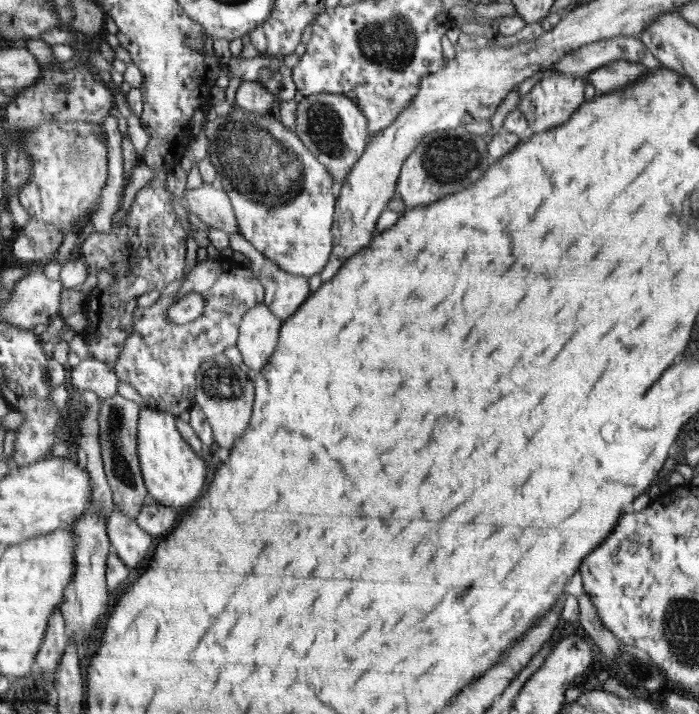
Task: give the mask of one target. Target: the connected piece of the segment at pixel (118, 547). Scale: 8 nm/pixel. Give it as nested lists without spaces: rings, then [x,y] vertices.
[[[115,506],[108,519],[108,538],[111,538],[114,551],[128,568],[138,568],[146,558],[152,537],[138,527],[135,520],[126,516]]]

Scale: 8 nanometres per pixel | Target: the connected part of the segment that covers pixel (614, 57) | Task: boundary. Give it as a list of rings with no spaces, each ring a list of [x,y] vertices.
[[[620,35],[566,54],[553,66],[552,71],[560,71],[571,77],[586,77],[592,70],[620,60],[642,63],[649,69],[664,67],[635,36]]]

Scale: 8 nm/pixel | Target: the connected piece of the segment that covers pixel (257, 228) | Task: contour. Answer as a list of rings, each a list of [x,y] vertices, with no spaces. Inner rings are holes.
[[[211,109],[208,117],[210,122],[206,123],[205,129],[209,140],[209,162],[216,167],[217,184],[230,196],[241,235],[290,274],[309,278],[322,273],[334,250],[334,216],[338,200],[334,178],[327,166],[304,146],[294,129],[281,124],[274,111],[258,118],[256,114],[238,109],[228,117],[220,117]]]

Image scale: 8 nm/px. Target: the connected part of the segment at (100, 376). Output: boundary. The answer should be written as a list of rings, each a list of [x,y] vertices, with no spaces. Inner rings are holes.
[[[97,358],[81,360],[68,374],[69,388],[78,392],[95,392],[102,400],[119,395],[115,373]]]

